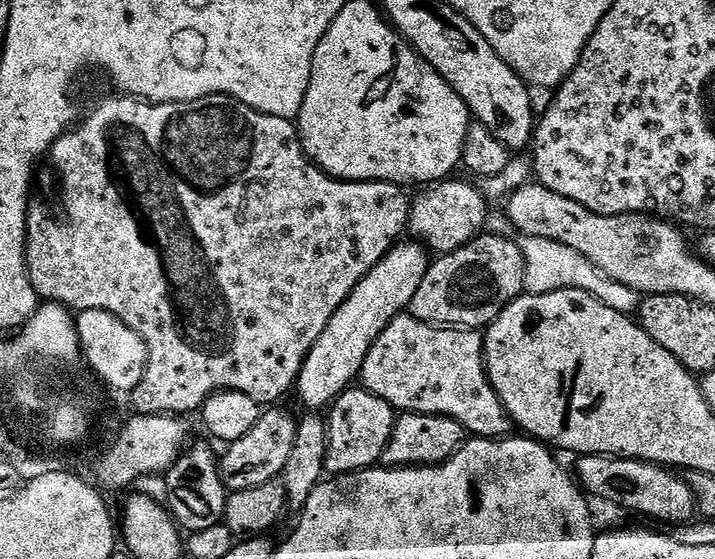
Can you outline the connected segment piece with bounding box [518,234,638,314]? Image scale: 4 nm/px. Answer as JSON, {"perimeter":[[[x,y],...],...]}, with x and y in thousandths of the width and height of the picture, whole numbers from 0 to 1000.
{"perimeter":[[[729,420],[724,429],[727,451],[733,456],[733,522],[751,530],[765,522],[779,522],[783,515],[811,515],[815,522],[822,522],[848,547],[853,547],[860,558],[884,562],[892,551],[892,524],[888,515],[877,515],[874,508],[866,508],[863,501],[855,501],[843,487],[838,485],[814,454],[808,454],[801,444],[794,444],[790,436],[782,436],[779,429],[766,429],[762,422]]]}

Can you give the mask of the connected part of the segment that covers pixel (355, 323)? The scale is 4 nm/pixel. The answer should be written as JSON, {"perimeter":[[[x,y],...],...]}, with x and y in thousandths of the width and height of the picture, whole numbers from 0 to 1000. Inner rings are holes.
{"perimeter":[[[555,435],[522,476],[517,490],[488,526],[485,540],[470,556],[432,630],[425,660],[411,689],[413,699],[420,699],[420,716],[431,733],[457,732],[497,682],[492,678],[505,671],[509,644],[522,612],[545,574],[575,546],[579,526],[585,526],[585,512],[590,512],[590,497],[601,478],[601,458],[593,453],[596,444],[592,435],[565,435]]]}

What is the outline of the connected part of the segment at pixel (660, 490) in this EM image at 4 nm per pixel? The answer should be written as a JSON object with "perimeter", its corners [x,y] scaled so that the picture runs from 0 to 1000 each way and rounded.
{"perimeter":[[[818,814],[811,830],[810,864],[824,873],[834,887],[863,902],[867,909],[880,909],[884,916],[897,916],[901,923],[913,923],[917,930],[930,930],[934,941],[950,941],[969,928],[975,914],[968,878],[957,868],[950,850],[938,852],[936,839],[898,823],[874,823],[855,816]]]}

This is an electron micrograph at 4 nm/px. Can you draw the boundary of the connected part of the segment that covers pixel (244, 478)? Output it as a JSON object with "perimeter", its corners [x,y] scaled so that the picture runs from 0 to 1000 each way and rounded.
{"perimeter":[[[386,733],[371,735],[364,753],[337,787],[323,789],[317,796],[319,810],[306,818],[308,855],[320,882],[366,869],[372,862],[386,859],[396,846],[406,819],[406,805],[411,805],[417,758],[400,739],[380,735]]]}

